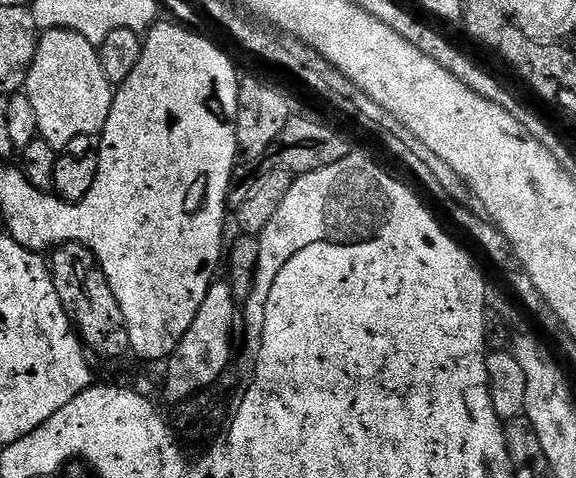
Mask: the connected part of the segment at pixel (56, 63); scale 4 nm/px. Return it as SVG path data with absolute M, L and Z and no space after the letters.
M48 29L40 36L31 70L27 73L25 92L29 103L33 103L33 112L37 114L39 137L56 151L66 151L69 143L102 134L115 98L111 80L101 67L97 46L89 43L89 39L85 39L85 35L81 35L75 29Z

